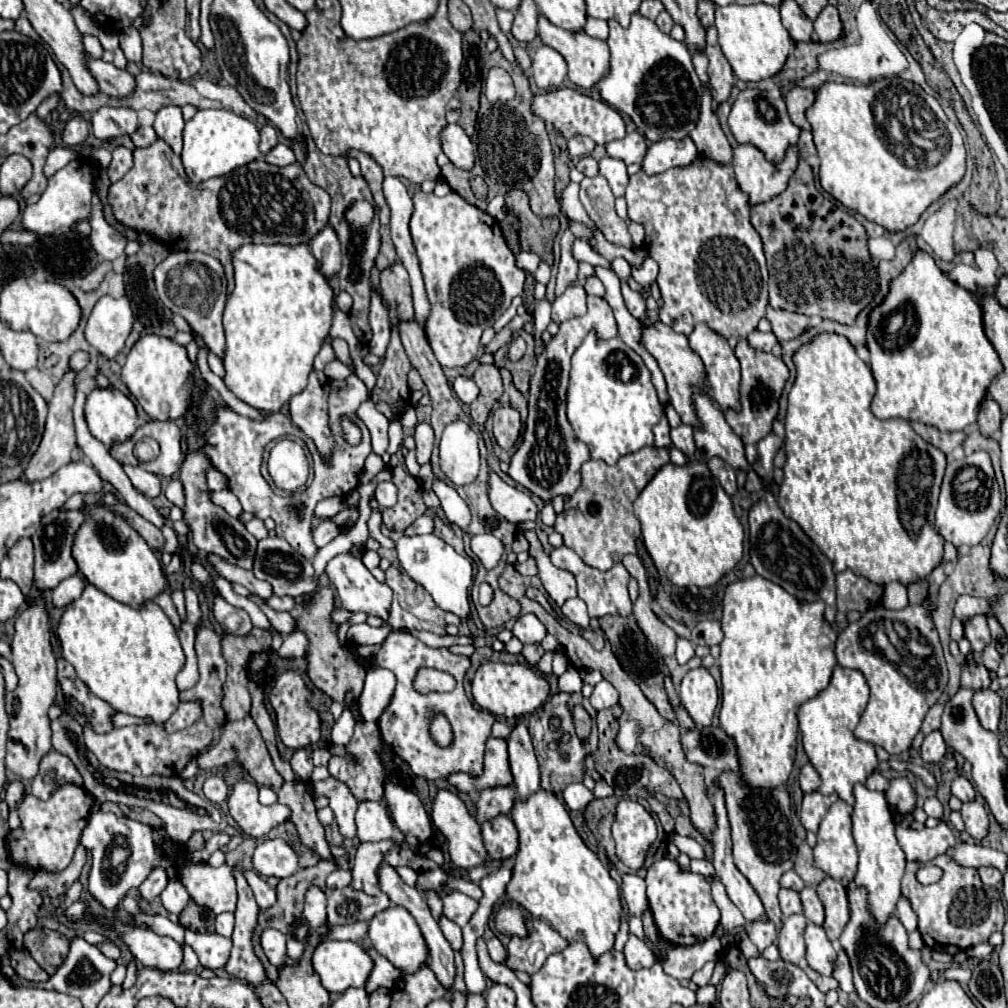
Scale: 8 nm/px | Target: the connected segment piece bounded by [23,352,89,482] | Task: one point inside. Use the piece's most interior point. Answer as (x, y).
(58, 440)

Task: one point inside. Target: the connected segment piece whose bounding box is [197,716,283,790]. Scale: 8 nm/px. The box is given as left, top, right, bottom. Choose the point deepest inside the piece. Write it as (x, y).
(240, 743)

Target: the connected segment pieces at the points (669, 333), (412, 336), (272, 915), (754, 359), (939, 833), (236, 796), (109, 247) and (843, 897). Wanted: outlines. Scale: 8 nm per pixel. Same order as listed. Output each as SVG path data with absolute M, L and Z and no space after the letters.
M657 322L653 326L641 328L641 332L643 332L641 334L641 344L657 360L657 364L659 364L663 376L665 376L667 392L669 392L669 400L671 400L673 408L681 416L683 424L695 426L697 418L693 414L693 400L691 400L691 396L697 390L705 390L705 368L703 368L703 362L699 360L699 356L695 352L691 352L687 336L675 332L673 328L667 328L667 324L663 324L663 322Z
M413 320L413 322L401 322L401 324L399 324L399 332L401 332L401 342L403 342L403 346L405 346L405 352L407 352L409 360L411 360L411 366L421 374L421 378L423 378L427 390L429 390L429 396L431 396L431 406L433 406L433 410L431 410L431 426L433 426L433 430L435 430L436 445L431 455L430 464L433 466L435 476L439 476L438 444L439 440L441 440L443 428L445 428L447 424L455 422L455 420L465 420L465 422L469 422L469 424L471 424L471 420L469 420L469 416L463 412L459 400L453 396L451 386L449 386L449 382L447 382L447 378L445 378L445 374L443 374L439 362L437 362L435 356L433 356L433 350L431 350L431 346L429 346L429 342L427 342L427 336L425 336L423 328Z
M319 862L317 866L303 868L303 870L295 872L295 876L283 878L283 880L279 882L279 886L277 886L277 902L275 902L271 908L267 908L267 910L259 912L259 918L257 918L257 928L254 930L251 942L253 942L253 948L255 948L255 956L257 956L262 962L265 969L265 976L267 976L271 982L275 982L275 980L277 980L277 976L279 976L279 970L270 964L263 952L263 949L261 948L261 932L263 932L265 928L271 928L271 926L273 926L273 928L279 928L283 934L289 934L289 932L291 932L291 924L303 916L305 890L307 890L311 884L319 884L319 886L325 890L325 878L327 878L327 876L329 876L333 870L337 870L337 868L339 868L339 864L337 864L337 862Z
M739 340L735 348L735 356L741 364L741 412L729 410L725 418L727 424L733 428L733 432L743 440L743 444L757 444L761 438L765 438L771 432L771 424L777 418L777 410L779 410L777 400L789 378L789 370L781 358L753 350L747 344L747 340Z
M941 820L935 828L923 828L923 830L911 830L911 828L897 826L895 836L909 862L913 860L929 862L935 856L949 852L951 846L957 844L955 834L945 820Z
M253 782L235 784L227 802L235 822L251 838L267 836L275 824L285 820L285 812L287 812L281 804L263 806L259 802L259 788Z
M97 186L92 196L92 211L91 211L91 244L95 248L95 252L99 254L101 260L115 260L119 256L125 254L125 236L119 234L115 228L111 228L105 218L103 218L103 206L99 197Z
M825 878L819 886L817 886L817 894L825 906L825 922L823 928L827 932L827 938L837 946L839 944L839 936L843 932L843 928L849 922L849 902L847 902L847 890L841 882L833 880L833 878Z

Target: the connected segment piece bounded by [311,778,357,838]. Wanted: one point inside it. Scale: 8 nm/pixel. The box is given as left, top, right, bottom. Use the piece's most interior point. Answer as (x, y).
(341, 801)

